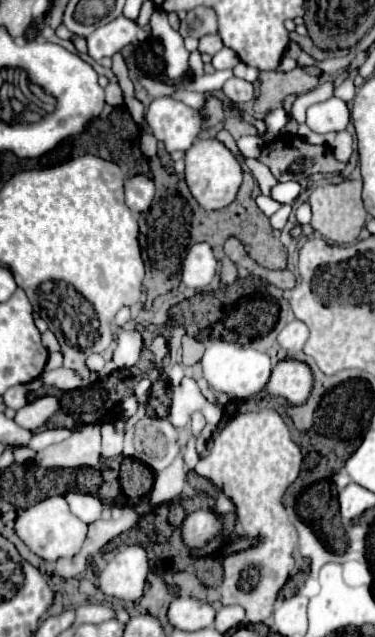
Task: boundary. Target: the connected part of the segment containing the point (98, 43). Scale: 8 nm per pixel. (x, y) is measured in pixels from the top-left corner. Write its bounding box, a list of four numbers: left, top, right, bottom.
[87,16,151,62]

